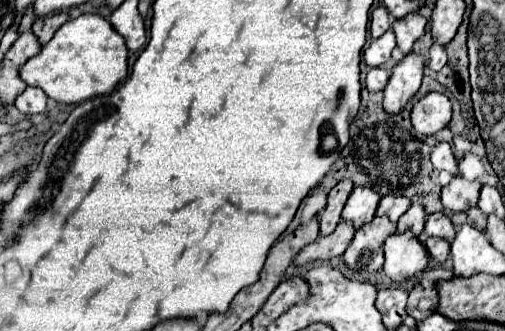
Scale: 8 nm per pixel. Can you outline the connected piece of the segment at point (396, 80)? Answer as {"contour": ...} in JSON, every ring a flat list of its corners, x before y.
{"contour":[[409,52,397,66,393,66,389,82,385,86,385,110,387,112,399,112,419,90,421,78,423,78,423,66,425,58,421,54]]}

